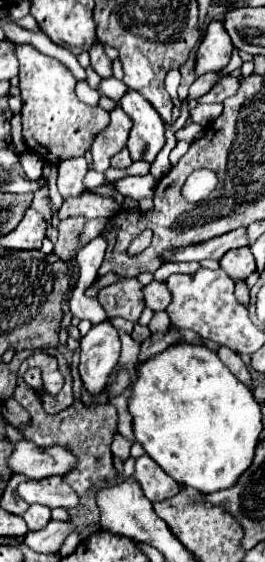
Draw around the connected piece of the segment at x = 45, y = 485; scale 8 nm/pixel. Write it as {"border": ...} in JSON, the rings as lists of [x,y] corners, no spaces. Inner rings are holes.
{"border":[[[51,476],[45,480],[29,480],[17,488],[17,494],[27,504],[43,504],[49,508],[75,508],[79,504],[79,496],[75,490],[65,484],[59,476]]]}

